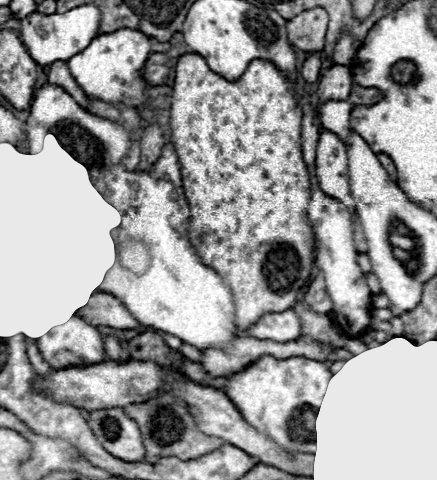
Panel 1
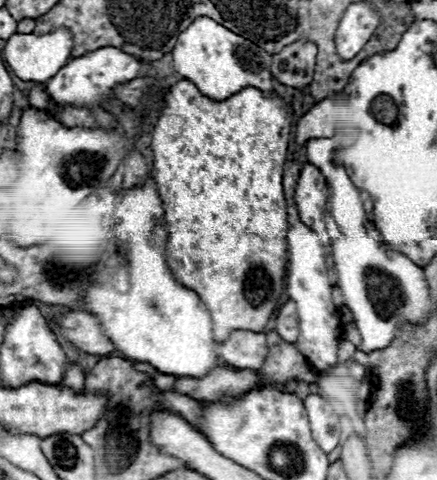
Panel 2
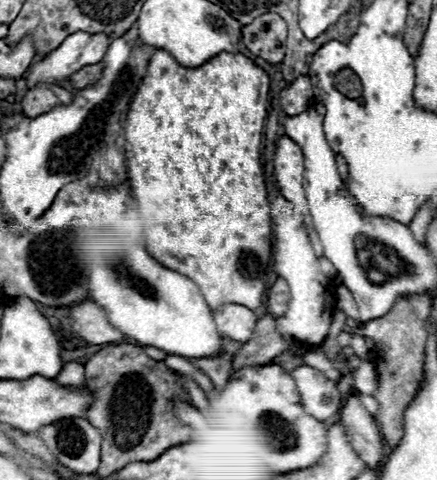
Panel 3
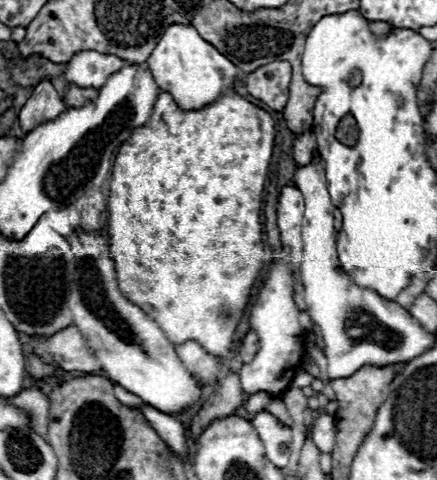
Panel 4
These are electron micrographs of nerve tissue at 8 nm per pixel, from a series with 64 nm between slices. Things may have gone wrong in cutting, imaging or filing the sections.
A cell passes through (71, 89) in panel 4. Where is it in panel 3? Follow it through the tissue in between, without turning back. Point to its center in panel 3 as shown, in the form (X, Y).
(86, 77)

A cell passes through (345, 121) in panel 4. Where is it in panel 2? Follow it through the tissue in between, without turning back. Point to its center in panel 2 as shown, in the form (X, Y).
(384, 108)

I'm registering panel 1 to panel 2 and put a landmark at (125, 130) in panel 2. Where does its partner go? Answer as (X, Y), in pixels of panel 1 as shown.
(141, 110)

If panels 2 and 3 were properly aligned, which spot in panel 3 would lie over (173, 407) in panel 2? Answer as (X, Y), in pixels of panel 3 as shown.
(177, 383)

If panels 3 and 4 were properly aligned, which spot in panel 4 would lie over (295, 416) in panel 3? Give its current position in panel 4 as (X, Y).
(256, 462)

